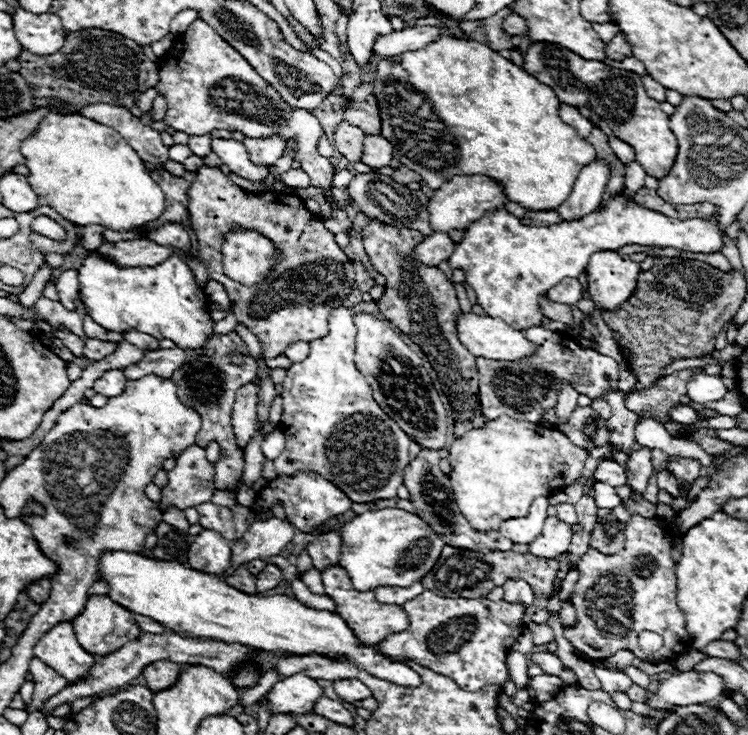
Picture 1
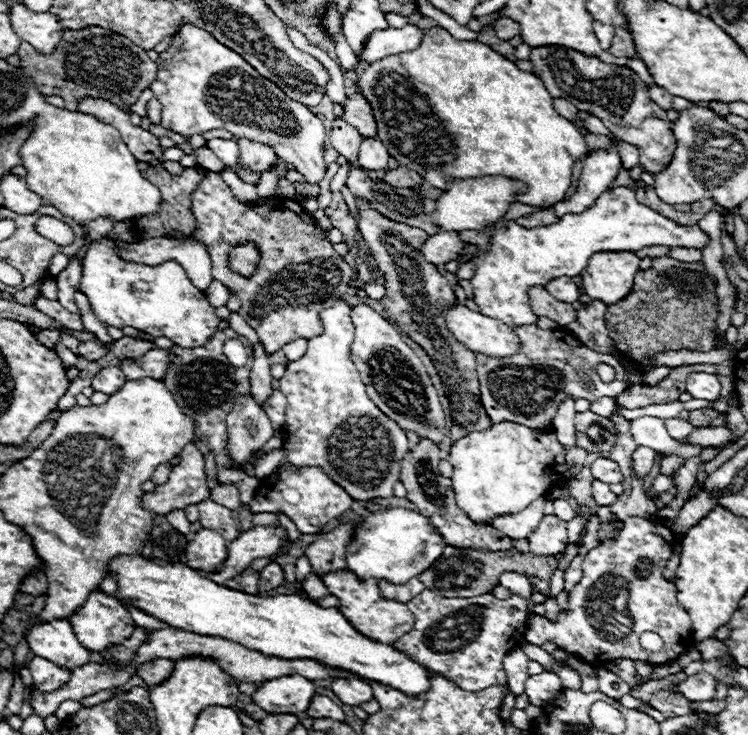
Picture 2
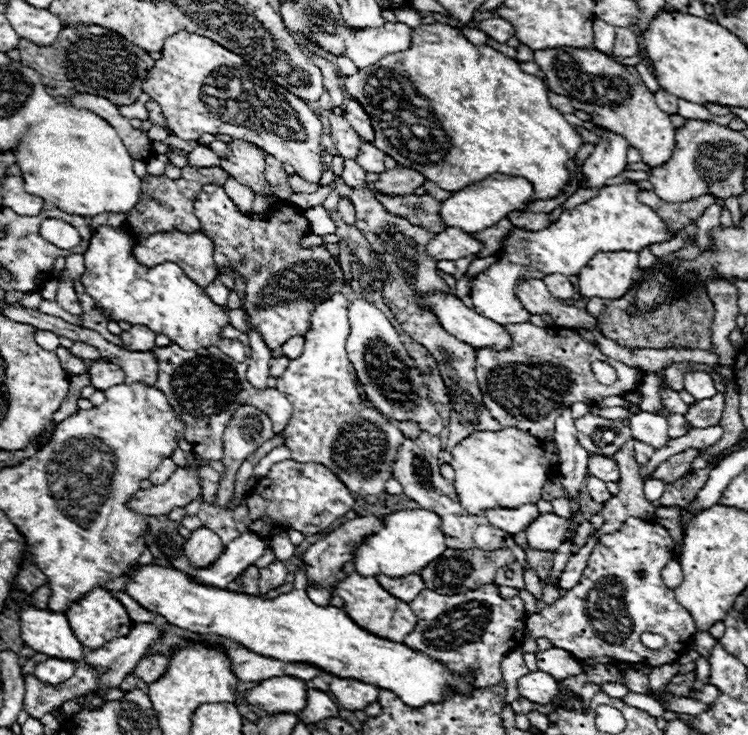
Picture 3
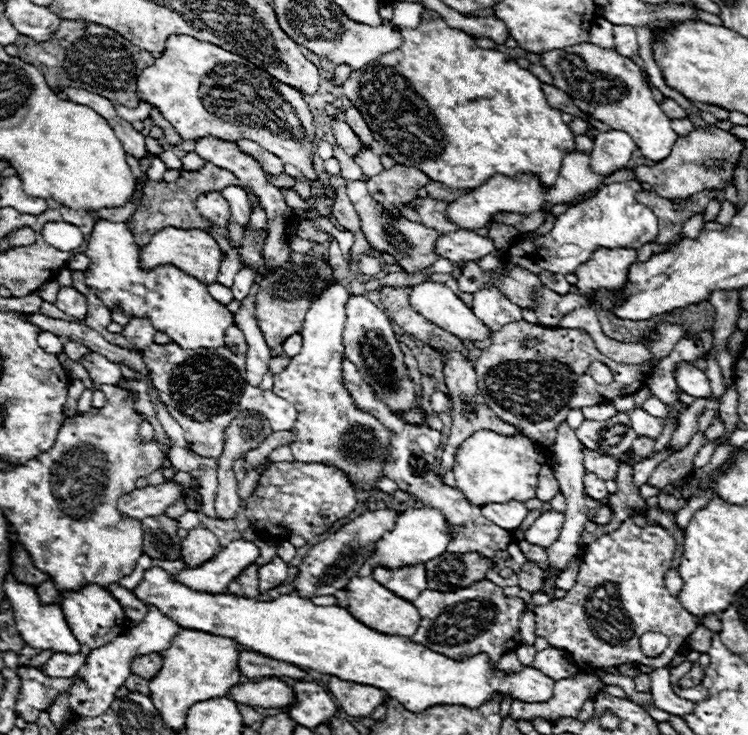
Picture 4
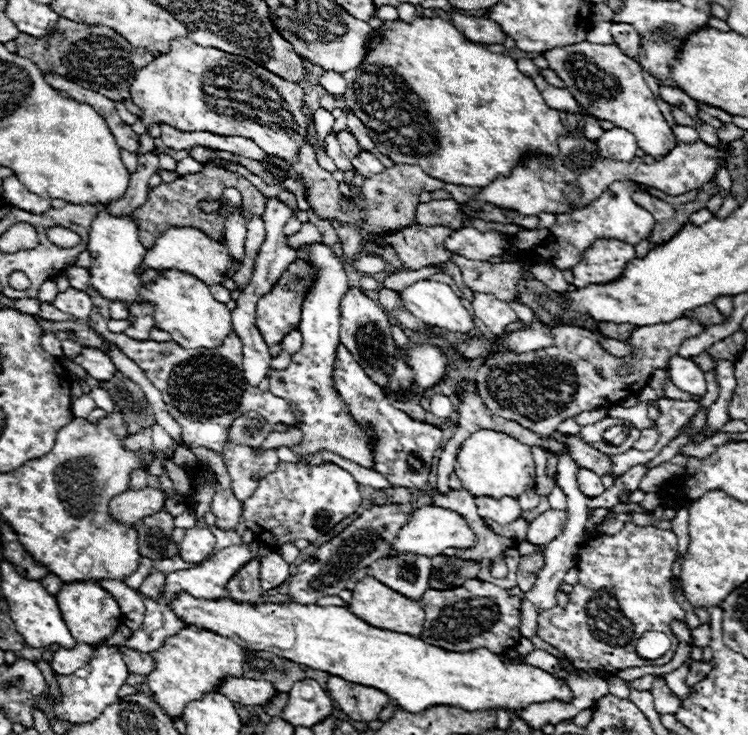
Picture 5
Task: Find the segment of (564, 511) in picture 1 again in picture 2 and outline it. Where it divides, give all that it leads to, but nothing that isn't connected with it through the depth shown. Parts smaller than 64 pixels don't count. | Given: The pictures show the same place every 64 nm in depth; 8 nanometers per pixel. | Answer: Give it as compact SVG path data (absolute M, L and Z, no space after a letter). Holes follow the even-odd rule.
M554 500L554 514L568 522L574 518L574 508L566 500Z

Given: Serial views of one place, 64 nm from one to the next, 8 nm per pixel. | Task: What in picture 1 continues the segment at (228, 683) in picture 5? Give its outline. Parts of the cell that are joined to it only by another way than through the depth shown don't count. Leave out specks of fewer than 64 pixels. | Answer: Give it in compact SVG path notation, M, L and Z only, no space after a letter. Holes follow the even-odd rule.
M294 674L276 682L266 694L264 704L274 714L310 714L314 702L322 696L322 688L314 678Z

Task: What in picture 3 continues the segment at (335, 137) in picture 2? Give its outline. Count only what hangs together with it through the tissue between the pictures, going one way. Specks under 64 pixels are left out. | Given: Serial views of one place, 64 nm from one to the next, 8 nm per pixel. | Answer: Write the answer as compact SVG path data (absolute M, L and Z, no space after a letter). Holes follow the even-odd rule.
M330 114L330 134L332 134L334 146L340 152L340 156L344 156L344 158L358 156L358 148L362 144L362 138L354 132L354 128L350 128L350 124L342 116Z

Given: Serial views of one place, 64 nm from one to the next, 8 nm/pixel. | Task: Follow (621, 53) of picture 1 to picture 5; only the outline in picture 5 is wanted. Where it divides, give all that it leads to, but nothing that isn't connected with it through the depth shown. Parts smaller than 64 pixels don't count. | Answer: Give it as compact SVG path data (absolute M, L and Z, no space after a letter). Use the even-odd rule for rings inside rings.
M612 22L612 38L614 42L622 48L622 52L626 52L628 56L638 56L638 32L634 30L634 26L624 24L624 22Z

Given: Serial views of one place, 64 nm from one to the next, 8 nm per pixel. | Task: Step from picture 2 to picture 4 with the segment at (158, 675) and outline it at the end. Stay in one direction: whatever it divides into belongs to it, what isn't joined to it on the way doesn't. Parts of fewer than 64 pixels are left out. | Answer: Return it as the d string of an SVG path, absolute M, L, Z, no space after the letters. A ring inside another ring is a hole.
M160 654L136 656L136 660L132 660L132 664L130 664L130 670L132 670L132 674L150 680L160 670Z

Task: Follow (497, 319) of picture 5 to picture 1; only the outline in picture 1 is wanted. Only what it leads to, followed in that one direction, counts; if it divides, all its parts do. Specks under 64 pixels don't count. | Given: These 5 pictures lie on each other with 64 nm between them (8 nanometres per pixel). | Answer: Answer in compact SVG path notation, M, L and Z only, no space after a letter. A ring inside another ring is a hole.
M618 192L606 202L606 206L596 208L588 216L580 220L564 220L552 226L524 226L520 218L508 214L506 208L488 212L482 220L466 228L464 240L458 242L448 264L452 270L466 270L466 282L474 288L478 304L488 316L502 318L516 330L526 330L530 326L540 326L544 318L538 306L540 294L546 294L548 288L558 284L562 278L578 278L586 270L594 252L618 250L628 244L702 254L720 252L724 246L718 224L698 218L668 218L660 212L638 206L634 200Z

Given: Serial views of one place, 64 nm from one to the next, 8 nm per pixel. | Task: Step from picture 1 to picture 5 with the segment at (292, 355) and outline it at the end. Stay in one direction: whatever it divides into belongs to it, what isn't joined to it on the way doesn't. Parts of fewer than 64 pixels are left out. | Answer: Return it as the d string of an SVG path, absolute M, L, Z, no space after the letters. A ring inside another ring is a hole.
M290 330L290 332L282 338L282 342L280 342L280 344L282 344L282 348L284 348L286 352L290 352L290 354L298 352L298 350L300 350L300 346L302 346L302 334L300 334L300 330Z

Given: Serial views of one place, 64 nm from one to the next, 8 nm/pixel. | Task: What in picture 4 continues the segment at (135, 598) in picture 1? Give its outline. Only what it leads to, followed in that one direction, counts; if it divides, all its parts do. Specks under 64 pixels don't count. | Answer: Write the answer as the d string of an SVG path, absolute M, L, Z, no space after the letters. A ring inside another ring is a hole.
M150 568L146 570L142 582L134 588L134 594L144 600L144 604L154 604L166 612L182 628L232 638L246 650L294 664L304 670L316 670L342 680L376 686L410 712L422 712L424 708L436 704L478 708L490 702L494 694L502 694L502 698L510 696L512 702L548 702L554 696L554 680L532 666L524 666L520 672L504 672L490 662L488 654L454 660L412 642L406 636L386 636L376 632L356 620L346 608L318 608L310 600L302 600L296 590L272 602L246 600L230 594L214 596L192 592L184 584L174 582L172 574L162 568Z

